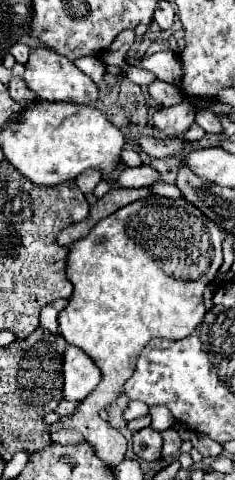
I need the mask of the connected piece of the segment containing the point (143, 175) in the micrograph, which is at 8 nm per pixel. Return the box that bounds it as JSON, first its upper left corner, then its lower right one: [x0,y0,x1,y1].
[118,166,160,188]

